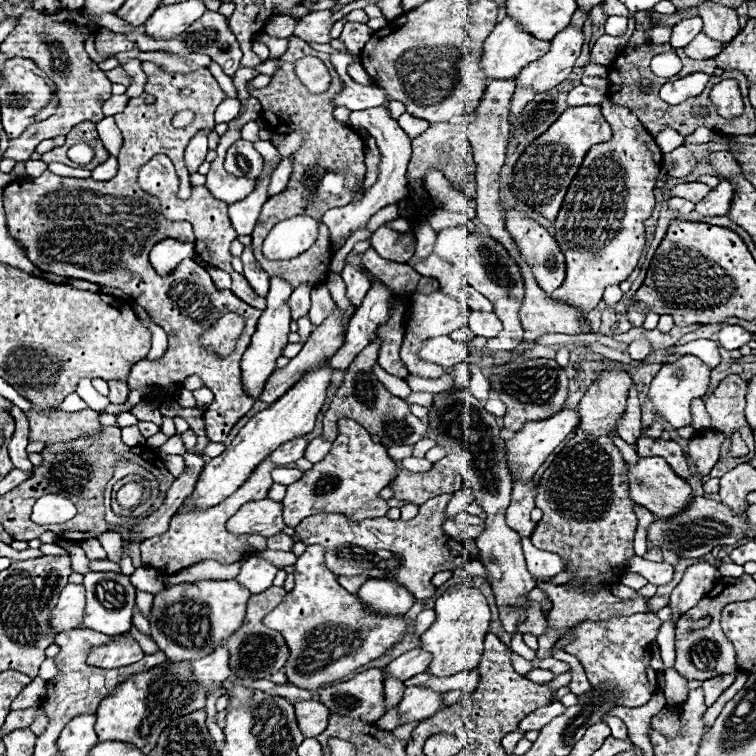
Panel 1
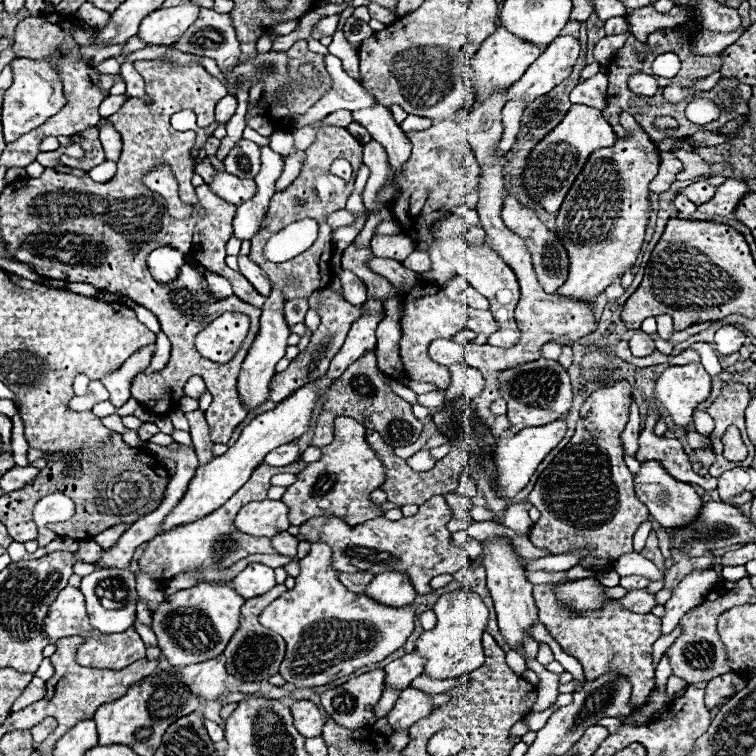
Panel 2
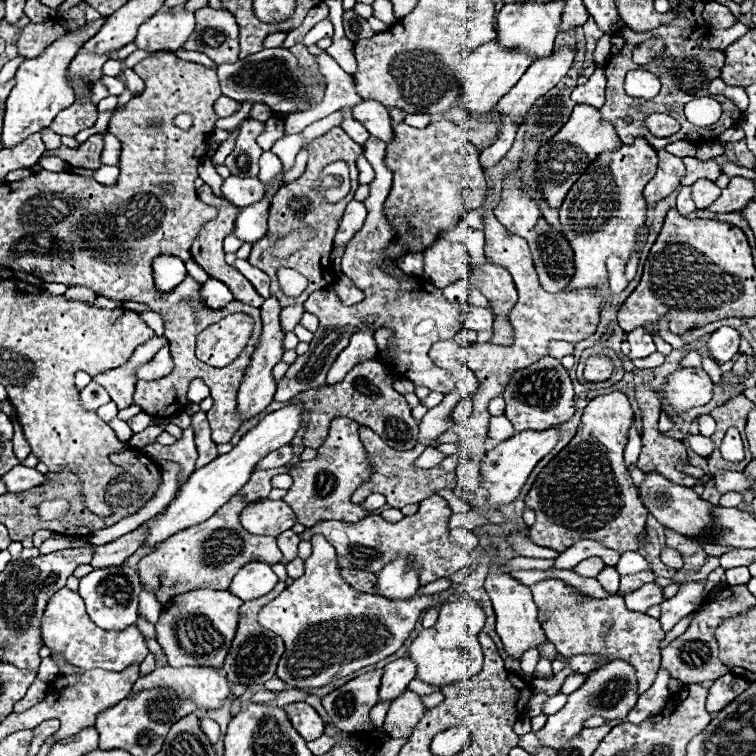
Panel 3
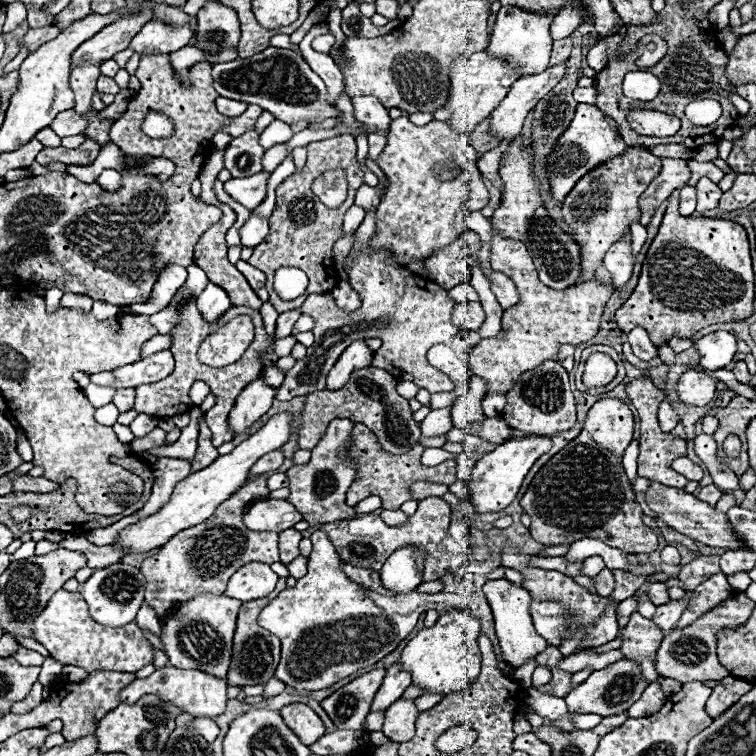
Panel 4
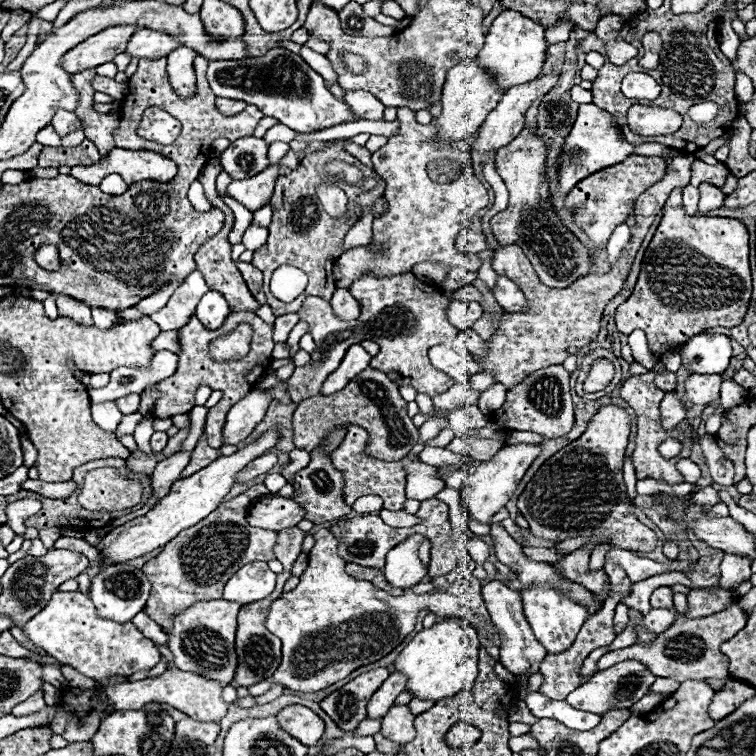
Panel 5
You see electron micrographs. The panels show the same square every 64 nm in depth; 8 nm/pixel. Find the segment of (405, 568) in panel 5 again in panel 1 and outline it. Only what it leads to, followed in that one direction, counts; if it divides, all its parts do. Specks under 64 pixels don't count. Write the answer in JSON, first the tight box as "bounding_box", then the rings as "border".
{"bounding_box":[358,578,414,614],"border":[[[372,578],[364,582],[358,590],[358,598],[368,608],[382,614],[406,614],[414,604],[412,594],[408,594],[404,586],[400,586],[398,582],[388,582],[384,578]]]}

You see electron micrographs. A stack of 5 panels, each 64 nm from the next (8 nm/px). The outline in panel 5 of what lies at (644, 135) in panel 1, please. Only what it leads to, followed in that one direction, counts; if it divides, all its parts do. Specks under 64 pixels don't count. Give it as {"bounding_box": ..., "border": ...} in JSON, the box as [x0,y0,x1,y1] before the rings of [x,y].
{"bounding_box":[566,154,666,248],"border":[[[632,154],[624,162],[598,170],[596,174],[590,174],[576,184],[576,188],[566,196],[566,206],[574,210],[576,224],[588,234],[588,238],[592,240],[592,248],[602,248],[608,242],[614,228],[630,216],[632,200],[636,200],[642,192],[662,180],[664,174],[666,164],[662,158]]]}

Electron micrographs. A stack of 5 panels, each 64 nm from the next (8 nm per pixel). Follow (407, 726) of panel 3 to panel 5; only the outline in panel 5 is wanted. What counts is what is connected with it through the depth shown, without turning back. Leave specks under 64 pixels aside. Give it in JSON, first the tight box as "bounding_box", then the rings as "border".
{"bounding_box":[380,706,414,744],"border":[[[392,706],[382,718],[380,734],[398,744],[410,742],[414,738],[414,716],[410,714],[408,706]]]}

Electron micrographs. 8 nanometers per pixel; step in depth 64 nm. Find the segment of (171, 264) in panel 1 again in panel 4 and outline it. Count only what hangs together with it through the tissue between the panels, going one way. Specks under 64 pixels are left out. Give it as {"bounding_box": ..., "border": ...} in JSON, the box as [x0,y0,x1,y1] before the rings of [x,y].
{"bounding_box":[130,266,186,316],"border":[[[168,266],[160,272],[160,278],[158,282],[154,284],[154,290],[148,298],[148,302],[144,304],[132,304],[130,310],[134,314],[140,314],[140,316],[150,316],[150,314],[156,314],[160,312],[164,306],[170,304],[172,296],[176,294],[176,290],[186,282],[186,270],[180,268],[180,266]]]}

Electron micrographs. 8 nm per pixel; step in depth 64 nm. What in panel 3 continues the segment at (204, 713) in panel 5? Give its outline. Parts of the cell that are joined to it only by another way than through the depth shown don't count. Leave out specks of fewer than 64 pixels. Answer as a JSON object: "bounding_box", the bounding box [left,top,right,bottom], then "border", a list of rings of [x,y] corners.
{"bounding_box":[130,666,230,710],"border":[[[158,666],[152,674],[142,676],[140,680],[134,682],[130,696],[140,692],[140,690],[154,690],[154,688],[168,688],[172,690],[178,698],[192,700],[196,702],[196,710],[218,710],[224,706],[226,698],[230,696],[230,686],[222,670],[214,668],[200,668],[200,666],[190,666],[190,668],[172,668],[172,666]]]}

